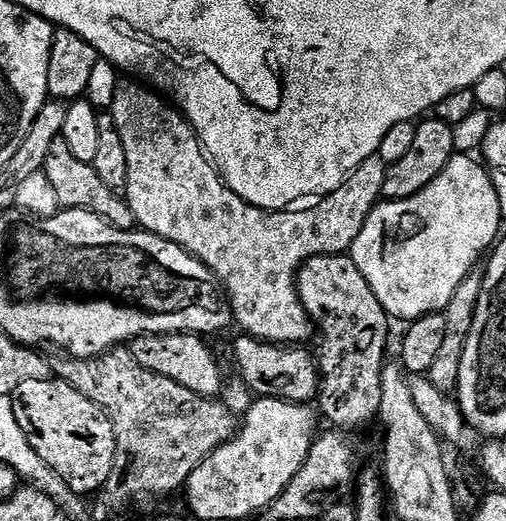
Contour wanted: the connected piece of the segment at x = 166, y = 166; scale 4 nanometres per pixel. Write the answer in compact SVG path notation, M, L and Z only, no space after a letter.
M136 80L117 81L116 91L114 92L114 104L111 108L111 116L114 124L118 128L118 136L122 136L122 148L126 148L126 172L128 173L128 189L126 191L126 201L128 207L134 212L137 223L147 233L157 234L160 238L165 238L167 242L173 242L181 246L187 254L193 254L206 268L210 268L215 274L216 279L223 284L227 293L229 302L232 303L232 316L235 325L241 326L243 333L250 338L256 338L259 342L275 342L277 344L304 344L308 338L308 326L310 327L310 314L303 306L302 295L298 285L298 275L300 267L311 262L312 259L323 254L343 254L351 251L354 240L358 232L362 232L362 224L366 224L368 213L381 201L384 192L384 181L389 163L383 162L378 156L368 158L354 173L345 178L342 188L338 188L334 193L327 194L325 198L319 199L309 210L300 210L304 208L287 208L284 210L259 210L256 206L251 206L246 200L242 200L220 177L216 167L212 165L207 154L204 153L204 147L200 144L200 139L196 137L196 132L192 125L188 123L187 118L176 109L175 105L169 104L157 91L141 84Z

